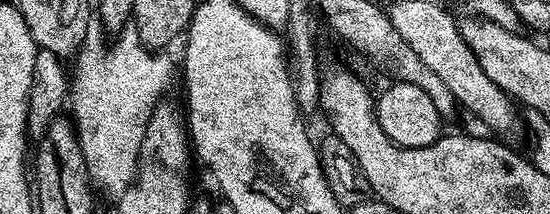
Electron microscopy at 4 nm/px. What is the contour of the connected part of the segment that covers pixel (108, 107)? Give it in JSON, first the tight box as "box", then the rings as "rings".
{"box":[72,18,170,198],"rings":[[[91,18],[85,50],[77,53],[74,68],[72,64],[73,119],[91,181],[117,198],[138,175],[140,146],[148,122],[154,117],[154,109],[163,103],[162,95],[170,84],[170,60],[161,51],[144,47],[133,26],[117,33],[107,52],[102,49],[102,36],[101,20]]]}

